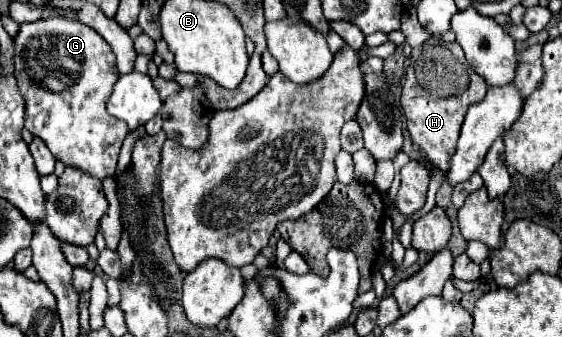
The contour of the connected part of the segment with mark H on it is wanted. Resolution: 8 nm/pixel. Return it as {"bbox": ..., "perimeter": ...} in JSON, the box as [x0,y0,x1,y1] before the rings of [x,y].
{"bbox":[401,39,487,173],"perimeter":[[[431,39],[425,45],[415,47],[409,61],[411,65],[405,73],[405,85],[401,93],[407,131],[413,139],[413,145],[427,153],[431,165],[447,173],[463,117],[470,105],[479,103],[485,97],[487,83],[465,63],[463,51],[457,43],[447,47],[445,43]]]}

